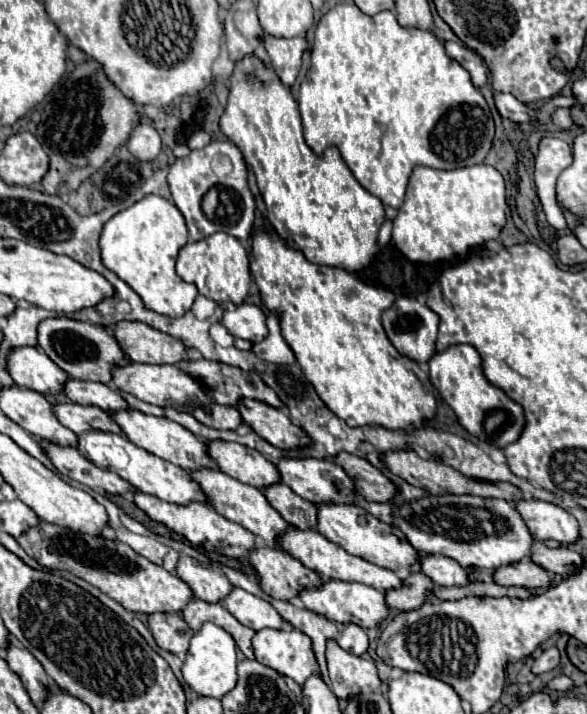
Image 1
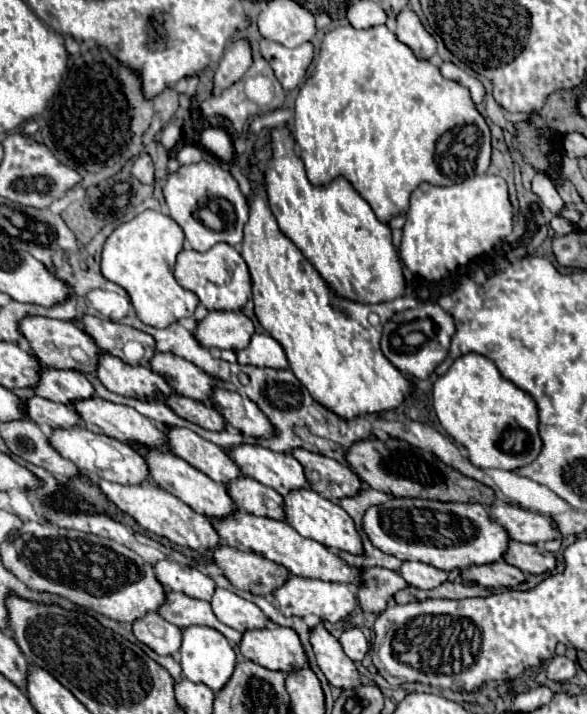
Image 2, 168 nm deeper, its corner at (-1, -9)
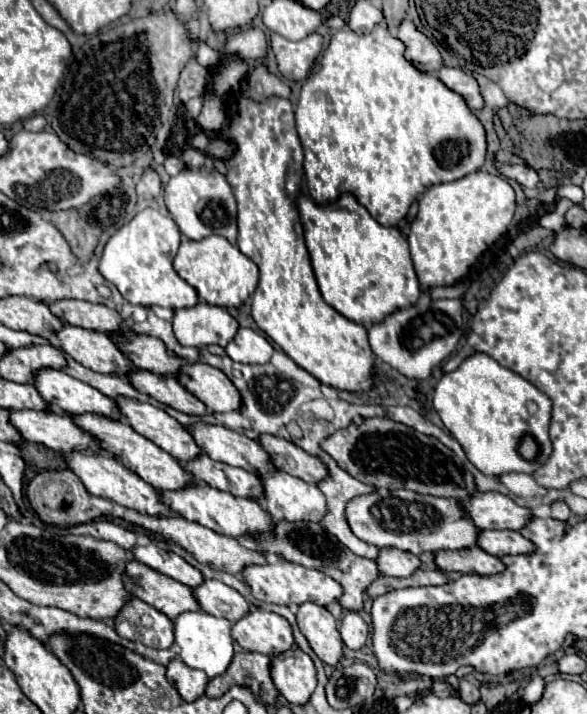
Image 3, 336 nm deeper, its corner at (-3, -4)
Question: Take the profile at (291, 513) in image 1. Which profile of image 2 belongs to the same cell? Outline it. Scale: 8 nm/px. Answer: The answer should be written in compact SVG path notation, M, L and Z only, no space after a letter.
M237 478L227 484L229 492L233 492L233 500L237 506L253 516L271 518L285 522L285 500L273 488L253 480L253 478Z

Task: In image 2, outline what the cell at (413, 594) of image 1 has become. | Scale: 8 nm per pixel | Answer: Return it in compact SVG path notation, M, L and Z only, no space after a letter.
M367 568L361 570L361 576L365 576L365 584L357 588L357 600L361 610L373 614L387 610L393 604L393 596L409 586L401 574L385 568Z

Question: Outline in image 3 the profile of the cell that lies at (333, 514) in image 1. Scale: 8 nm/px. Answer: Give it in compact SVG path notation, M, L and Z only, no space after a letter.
M285 471L261 475L263 495L259 503L273 517L273 521L321 521L327 503L315 483L305 483Z

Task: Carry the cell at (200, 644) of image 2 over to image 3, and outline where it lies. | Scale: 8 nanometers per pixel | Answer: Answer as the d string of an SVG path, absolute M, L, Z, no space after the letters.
M187 611L175 619L175 643L181 653L179 659L199 671L205 671L207 677L223 675L233 659L233 639L231 639L231 623L223 617L207 615L205 611Z

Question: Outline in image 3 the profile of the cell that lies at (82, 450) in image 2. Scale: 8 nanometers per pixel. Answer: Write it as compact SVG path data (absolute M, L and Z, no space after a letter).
M9 409L9 423L21 433L25 441L45 445L53 451L71 451L71 447L91 447L103 451L91 435L83 435L63 411L45 413L35 409Z

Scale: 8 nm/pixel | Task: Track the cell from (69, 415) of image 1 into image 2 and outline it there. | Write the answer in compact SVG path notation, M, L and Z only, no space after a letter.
M33 396L25 402L29 418L47 428L75 428L81 424L81 416L75 412L75 408L57 404L51 400L45 400L41 396Z

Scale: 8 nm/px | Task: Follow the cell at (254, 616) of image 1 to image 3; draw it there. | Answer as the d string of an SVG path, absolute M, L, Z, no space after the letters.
M205 579L199 587L193 589L193 595L205 613L213 617L225 617L231 623L239 621L251 609L243 595L215 579Z

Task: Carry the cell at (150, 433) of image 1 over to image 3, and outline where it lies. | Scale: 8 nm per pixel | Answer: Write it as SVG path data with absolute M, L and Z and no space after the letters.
M39 369L35 373L33 387L49 405L57 405L67 413L99 413L111 419L121 419L119 409L111 397L95 391L91 385L85 385L61 369Z

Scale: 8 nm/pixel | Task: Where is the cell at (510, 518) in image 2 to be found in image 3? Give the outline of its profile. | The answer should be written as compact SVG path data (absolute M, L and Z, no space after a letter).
M479 493L461 499L461 509L479 529L513 529L519 531L529 519L531 511L519 507L511 497L501 493Z

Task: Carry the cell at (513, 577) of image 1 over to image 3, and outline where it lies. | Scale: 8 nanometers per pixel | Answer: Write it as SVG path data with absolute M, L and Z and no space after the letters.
M479 547L455 549L455 551L437 551L433 557L437 569L445 573L479 573L493 575L503 571L503 563L499 557L485 553Z

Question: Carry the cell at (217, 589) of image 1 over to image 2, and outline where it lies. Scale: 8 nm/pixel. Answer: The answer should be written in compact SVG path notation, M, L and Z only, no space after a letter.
M163 560L163 562L157 562L153 568L155 568L157 580L173 592L183 592L191 598L207 600L207 602L215 594L215 588L217 588L215 580L211 580L209 576L205 576L203 572L191 566L181 566L173 560Z

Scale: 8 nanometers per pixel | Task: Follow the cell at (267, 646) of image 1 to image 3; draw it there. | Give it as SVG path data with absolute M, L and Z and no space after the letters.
M251 609L245 617L235 621L233 639L245 651L257 651L263 655L287 651L295 643L289 621L277 613L263 609Z

